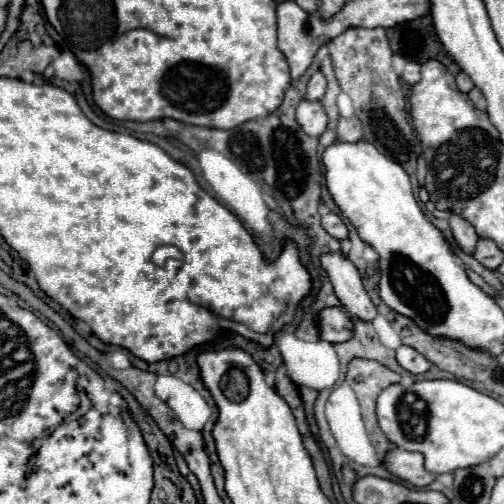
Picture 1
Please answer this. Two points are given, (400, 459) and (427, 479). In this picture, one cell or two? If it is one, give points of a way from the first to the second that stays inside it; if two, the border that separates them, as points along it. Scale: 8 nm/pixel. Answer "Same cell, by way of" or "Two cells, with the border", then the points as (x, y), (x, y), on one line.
Same cell, by way of (399, 460), (413, 479)

